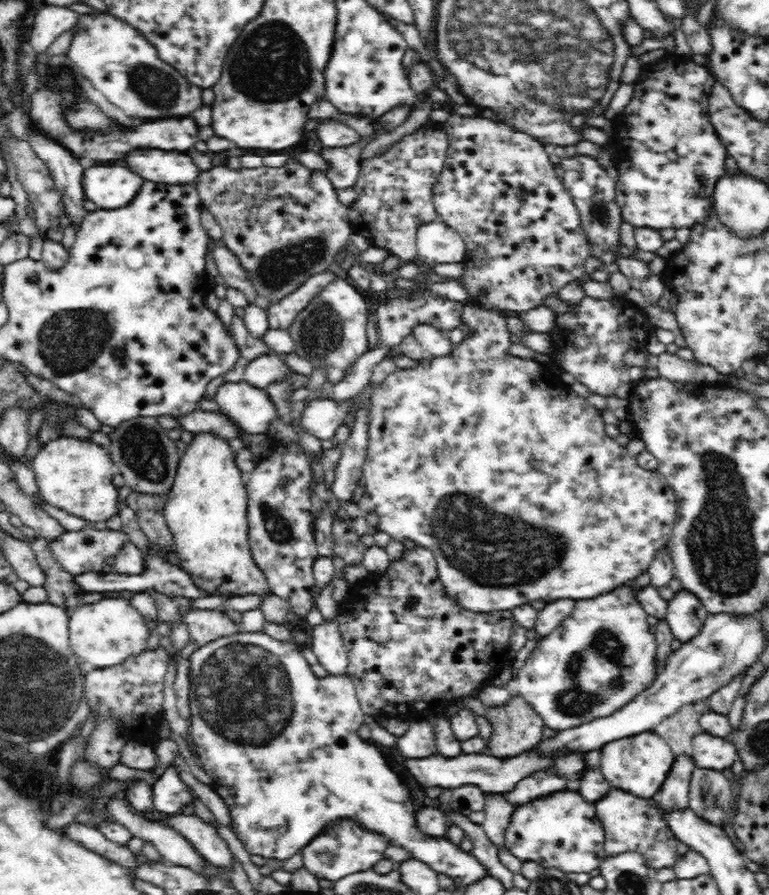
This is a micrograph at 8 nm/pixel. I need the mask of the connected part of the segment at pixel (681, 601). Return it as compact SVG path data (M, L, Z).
M683 588L675 592L674 598L667 604L665 619L673 636L682 643L692 640L700 632L708 615L700 599Z

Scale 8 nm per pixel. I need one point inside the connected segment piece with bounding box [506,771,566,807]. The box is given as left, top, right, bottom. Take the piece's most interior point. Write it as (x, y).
(542, 783)

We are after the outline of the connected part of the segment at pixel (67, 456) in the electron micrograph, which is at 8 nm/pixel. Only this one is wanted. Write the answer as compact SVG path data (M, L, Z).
M61 435L40 448L32 460L39 495L48 505L86 522L106 522L119 515L119 489L112 482L116 467L107 449L93 441Z

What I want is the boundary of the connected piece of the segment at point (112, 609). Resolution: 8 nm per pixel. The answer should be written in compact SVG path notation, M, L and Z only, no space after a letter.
M103 598L90 606L80 606L70 616L70 648L96 669L122 664L129 656L143 653L150 636L142 616L122 598Z

